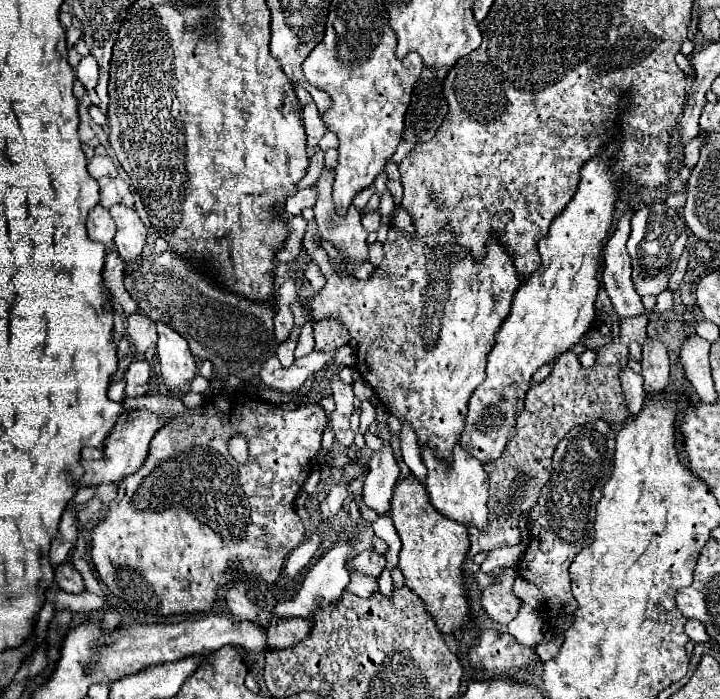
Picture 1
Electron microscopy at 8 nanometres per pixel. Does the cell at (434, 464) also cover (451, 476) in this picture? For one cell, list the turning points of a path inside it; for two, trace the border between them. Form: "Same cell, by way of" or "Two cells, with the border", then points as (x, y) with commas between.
Same cell, by way of (443, 468)

